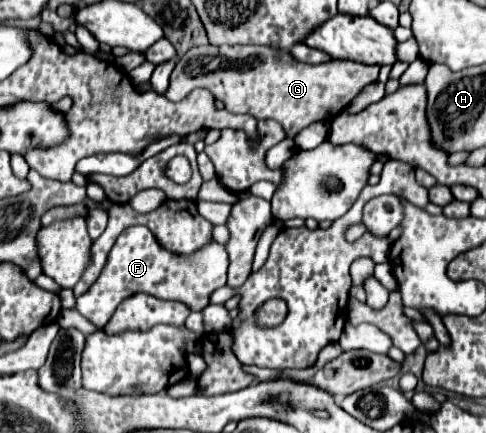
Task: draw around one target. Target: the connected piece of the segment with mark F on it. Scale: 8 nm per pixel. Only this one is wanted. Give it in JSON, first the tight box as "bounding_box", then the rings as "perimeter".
{"bounding_box":[77,226,227,328],"perimeter":[[[131,226],[121,232],[107,258],[107,264],[97,282],[77,298],[77,310],[95,326],[103,328],[113,316],[121,300],[145,292],[161,300],[183,302],[191,312],[199,312],[209,306],[213,290],[227,282],[227,252],[221,244],[205,244],[189,256],[179,256],[165,250],[147,226]]]}

